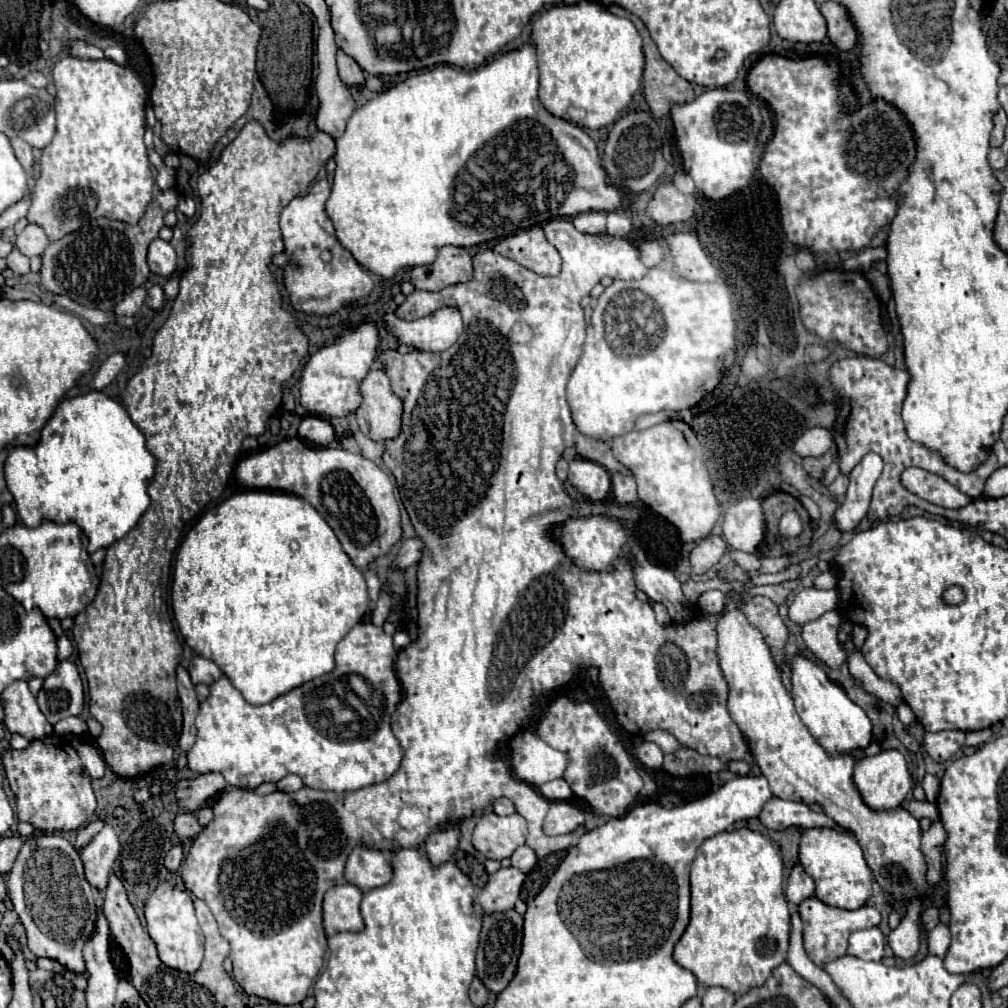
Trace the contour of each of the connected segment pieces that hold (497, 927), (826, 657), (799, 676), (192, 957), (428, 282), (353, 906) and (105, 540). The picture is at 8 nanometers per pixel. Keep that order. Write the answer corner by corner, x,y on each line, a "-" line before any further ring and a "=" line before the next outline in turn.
515,909
483,917
481,941
477,951
477,975
485,983
485,987
491,989
493,993
503,991
513,979
517,969
517,959
521,953
521,941
523,941
523,917
=
829,611
823,617
802,627
802,638
807,648
820,661
827,663
833,669
839,669
847,659
847,653
837,643
839,625
841,625
841,617
835,611
=
795,657
791,663
791,683
793,683
793,701
797,707
799,717
807,725
809,733
823,745
825,753
831,757
837,755
853,755
857,757
871,745
873,737
873,723
867,717
867,713
855,705
841,685
827,679
825,671
817,667
807,657
=
167,881
161,883
145,903
145,919
147,931
157,945
159,959
171,969
195,973
203,961
203,931
197,923
191,895
187,891
171,887
=
443,247
431,265
421,265
411,269
411,283
415,289
439,291
447,285
463,283
473,277
471,253
463,247
=
351,883
331,887
325,893
323,925
325,925
327,937
333,937
343,931
349,931
349,933
363,931
365,925
359,911
361,899
363,899
363,891
=
91,391
73,399
65,399
55,415
41,429
41,437
33,447
15,447
5,461
5,481
15,499
17,515
23,525
33,529
43,521
75,523
89,539
89,553
125,537
149,507
147,487
153,481
157,459
147,451
145,437
131,421
125,407
101,391

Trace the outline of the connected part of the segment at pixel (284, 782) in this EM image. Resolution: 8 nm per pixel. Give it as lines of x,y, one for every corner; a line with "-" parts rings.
287,775
277,781
279,791
299,791
303,787
303,781
297,775

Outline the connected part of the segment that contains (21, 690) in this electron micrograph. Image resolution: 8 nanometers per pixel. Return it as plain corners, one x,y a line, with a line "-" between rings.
15,681
1,693
5,711
5,727
11,733
19,733
25,739
43,739
53,733
51,723
39,711
35,697
31,695
27,681

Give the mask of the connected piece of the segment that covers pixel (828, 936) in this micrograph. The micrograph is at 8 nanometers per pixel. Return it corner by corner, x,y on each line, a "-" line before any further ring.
809,897
799,905
799,913
803,919
803,945
805,951
809,955
809,959
821,967
837,957
843,957
847,953
847,939
853,931
857,929
869,929
869,927
877,927
881,921
881,915
875,907
859,907
855,911
845,911
839,907
831,907
825,905
823,901
819,901
817,897

